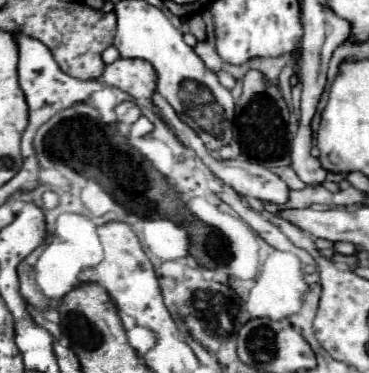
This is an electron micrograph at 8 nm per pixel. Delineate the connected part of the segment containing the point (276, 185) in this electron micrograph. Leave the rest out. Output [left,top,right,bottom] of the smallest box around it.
[152,93,288,205]

